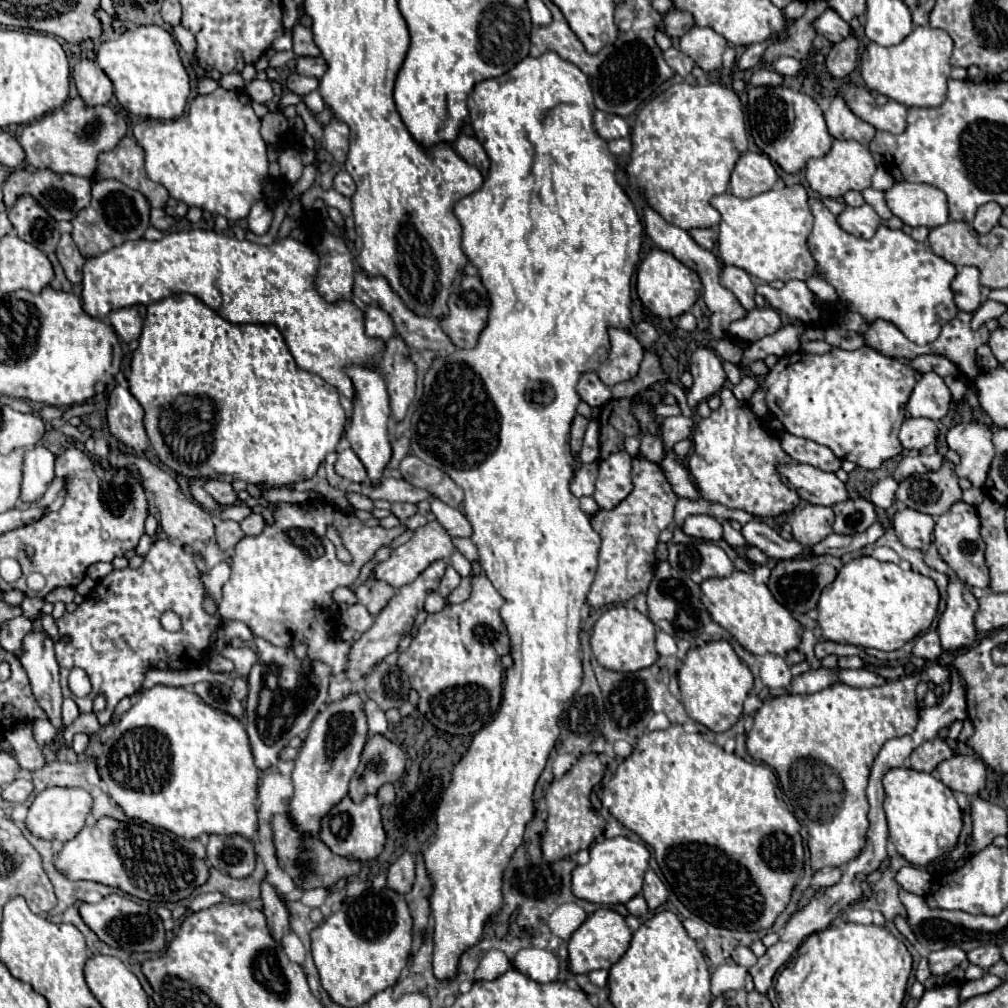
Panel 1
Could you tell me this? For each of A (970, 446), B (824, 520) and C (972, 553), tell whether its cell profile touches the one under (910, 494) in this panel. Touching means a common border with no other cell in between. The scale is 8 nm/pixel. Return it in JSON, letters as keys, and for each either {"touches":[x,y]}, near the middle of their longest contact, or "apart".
{"A":{"touches":[955,472]},"B":"apart","C":{"touches":[948,508]}}

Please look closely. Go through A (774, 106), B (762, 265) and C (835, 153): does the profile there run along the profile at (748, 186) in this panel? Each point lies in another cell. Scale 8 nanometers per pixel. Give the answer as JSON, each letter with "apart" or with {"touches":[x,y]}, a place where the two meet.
{"A":{"touches":[767,156]},"B":{"touches":[752,196]},"C":"apart"}

